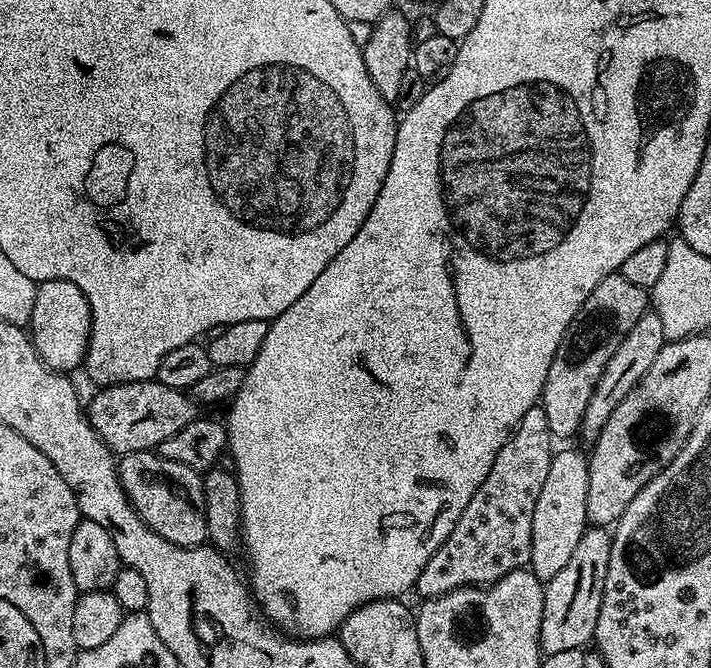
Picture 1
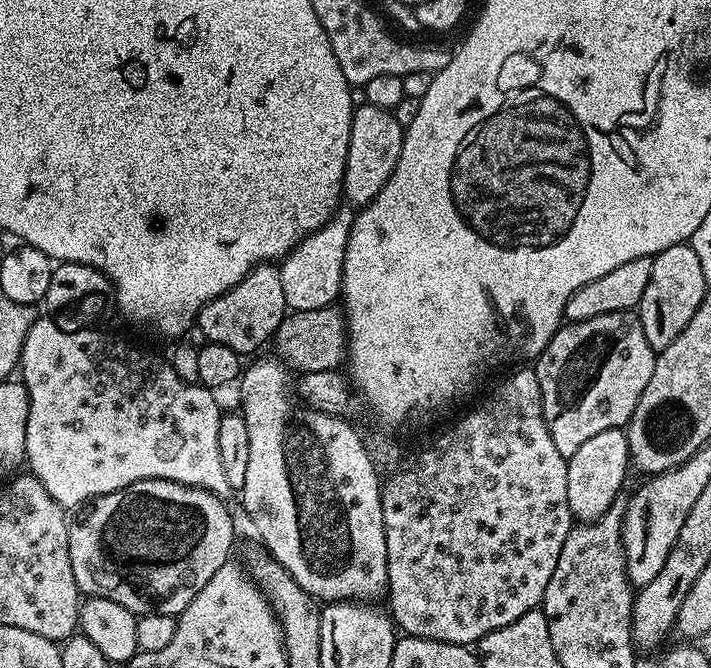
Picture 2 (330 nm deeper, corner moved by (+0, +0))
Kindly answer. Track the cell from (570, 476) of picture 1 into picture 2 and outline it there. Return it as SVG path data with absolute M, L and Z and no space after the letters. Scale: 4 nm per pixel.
M624 428L602 430L587 442L578 446L578 451L567 457L566 498L570 498L570 510L577 521L597 520L621 495L620 487L630 473L628 459L628 433Z

